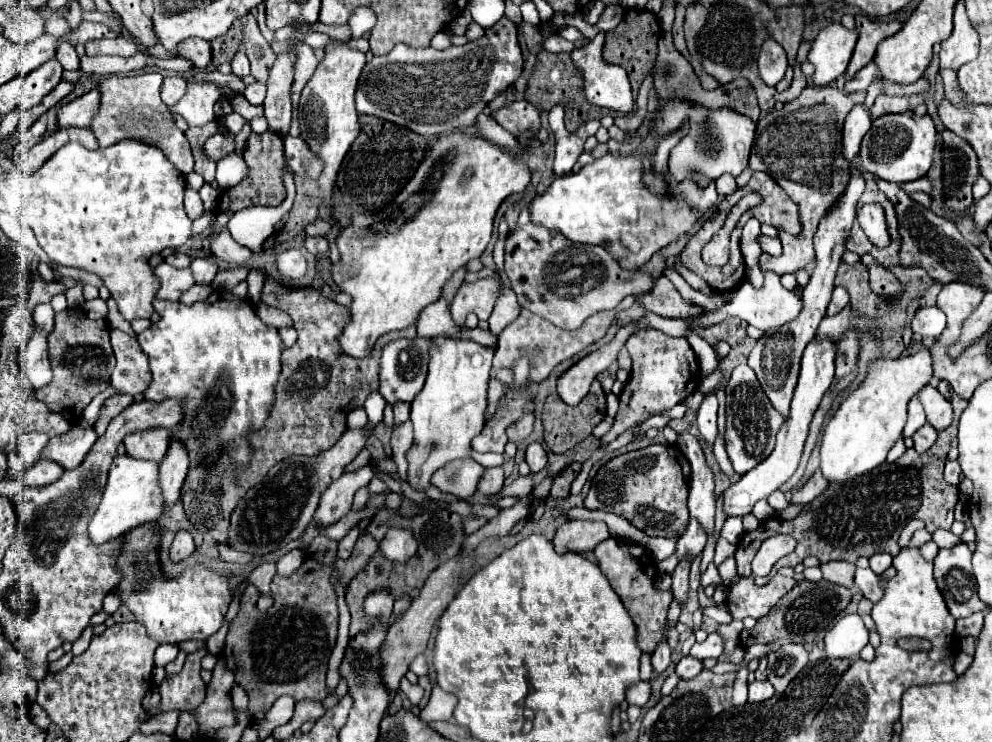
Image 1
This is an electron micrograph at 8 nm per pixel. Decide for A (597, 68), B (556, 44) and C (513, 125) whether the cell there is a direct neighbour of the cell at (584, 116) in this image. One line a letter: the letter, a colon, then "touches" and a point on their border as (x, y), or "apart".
A: touches (581, 79)
B: touches (556, 53)
C: touches (532, 105)

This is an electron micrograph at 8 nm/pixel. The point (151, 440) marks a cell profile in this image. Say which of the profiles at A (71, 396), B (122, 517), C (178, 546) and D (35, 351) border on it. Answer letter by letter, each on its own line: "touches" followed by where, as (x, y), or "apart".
A: apart
B: touches (142, 459)
C: apart
D: apart

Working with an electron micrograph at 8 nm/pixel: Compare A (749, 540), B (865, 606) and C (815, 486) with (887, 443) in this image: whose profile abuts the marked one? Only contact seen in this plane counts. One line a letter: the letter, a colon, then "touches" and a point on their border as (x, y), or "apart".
A: touches (856, 476)
B: apart
C: touches (823, 475)

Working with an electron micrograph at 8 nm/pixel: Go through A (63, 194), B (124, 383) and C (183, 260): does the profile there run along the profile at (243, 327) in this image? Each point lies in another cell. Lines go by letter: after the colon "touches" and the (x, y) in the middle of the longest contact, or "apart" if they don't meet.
A: touches (153, 305)
B: touches (147, 360)
C: apart

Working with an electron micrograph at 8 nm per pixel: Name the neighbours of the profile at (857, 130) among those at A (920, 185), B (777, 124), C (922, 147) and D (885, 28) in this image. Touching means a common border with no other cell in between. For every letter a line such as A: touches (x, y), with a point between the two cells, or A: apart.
A: apart
B: touches (842, 130)
C: touches (863, 137)
D: apart

